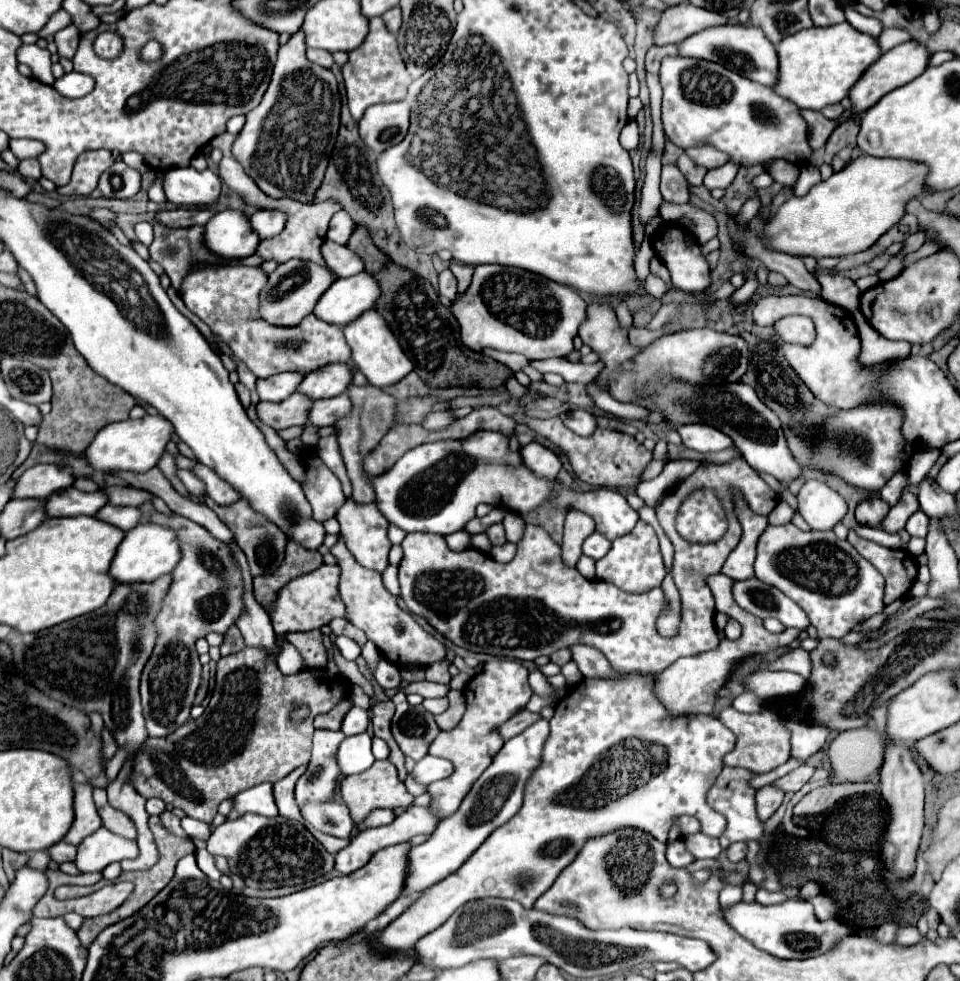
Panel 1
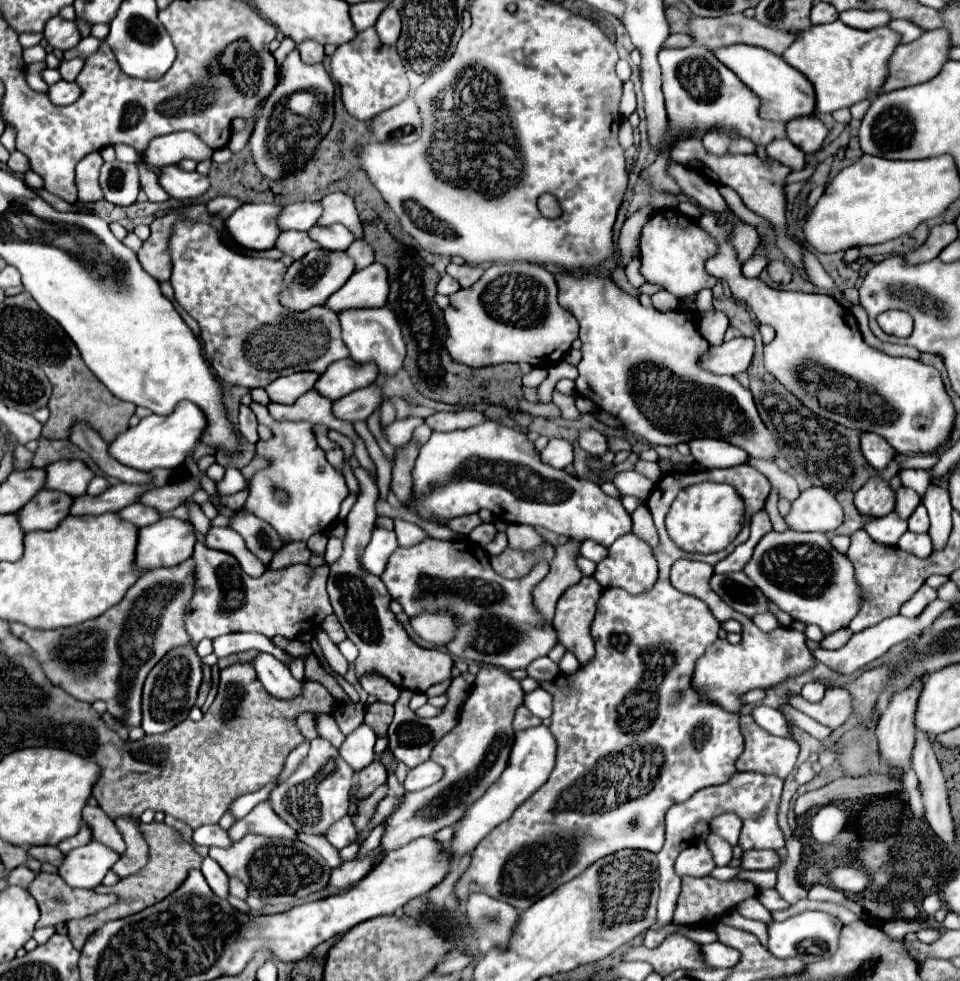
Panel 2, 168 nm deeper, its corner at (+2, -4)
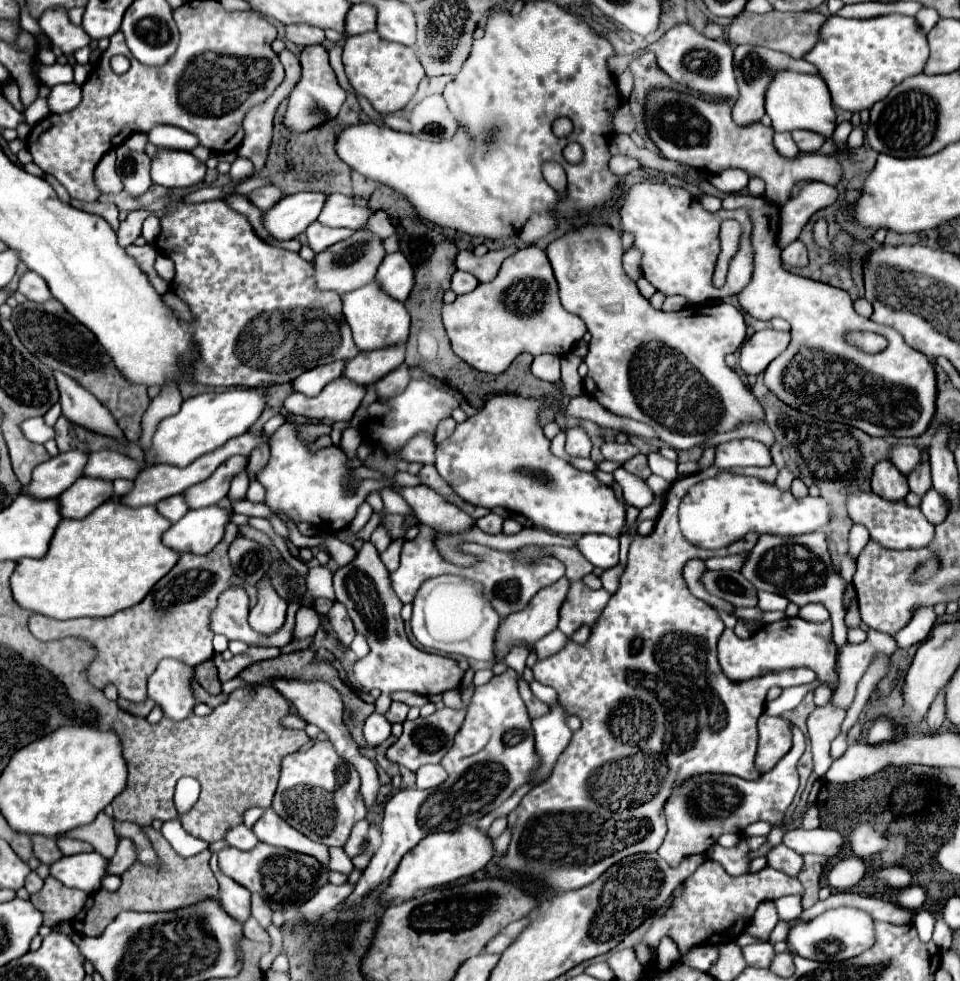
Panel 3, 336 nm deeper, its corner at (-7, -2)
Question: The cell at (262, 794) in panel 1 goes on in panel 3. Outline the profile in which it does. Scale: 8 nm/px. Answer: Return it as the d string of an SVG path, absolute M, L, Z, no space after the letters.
M267 808L251 830L261 842L267 842L273 846L283 846L283 848L289 848L295 852L305 852L305 854L321 860L321 864L329 862L329 852L323 844L313 842L307 836L301 836L301 832L295 830L293 826L289 826L277 812L273 812L273 808Z

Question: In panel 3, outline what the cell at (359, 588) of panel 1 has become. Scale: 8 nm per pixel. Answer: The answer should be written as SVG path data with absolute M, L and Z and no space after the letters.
M363 542L353 562L349 562L333 574L333 588L335 598L341 604L345 604L349 618L355 624L355 630L363 634L369 644L369 654L355 664L355 678L367 692L373 688L381 692L381 696L375 700L377 714L385 714L389 710L389 694L395 690L433 696L445 690L453 690L461 684L463 670L457 666L457 660L441 654L425 654L409 642L401 618L403 604L393 592L389 572L383 568L377 548L371 542Z

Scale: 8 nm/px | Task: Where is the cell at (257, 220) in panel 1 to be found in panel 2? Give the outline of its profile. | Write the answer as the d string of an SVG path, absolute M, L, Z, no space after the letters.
M294 202L278 218L280 230L310 230L322 214L320 202Z

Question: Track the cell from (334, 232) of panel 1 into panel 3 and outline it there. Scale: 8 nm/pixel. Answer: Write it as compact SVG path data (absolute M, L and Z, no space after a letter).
M313 222L307 226L305 234L307 234L309 246L315 252L321 252L321 250L325 250L341 240L347 240L353 234L353 230L351 228L329 228L329 226L323 226L319 222Z

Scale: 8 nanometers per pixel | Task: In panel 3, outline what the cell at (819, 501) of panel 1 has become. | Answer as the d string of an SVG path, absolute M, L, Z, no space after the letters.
M721 472L717 478L707 478L695 484L683 498L679 508L679 528L683 536L699 548L725 548L747 532L799 536L815 532L831 520L831 504L821 496L793 498L791 492L779 492L775 484L757 482L749 476Z

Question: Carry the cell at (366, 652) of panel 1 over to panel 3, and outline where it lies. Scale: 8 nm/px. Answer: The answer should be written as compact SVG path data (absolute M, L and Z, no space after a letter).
M393 692L391 698L399 700L399 702L405 702L407 706L419 706L419 708L429 702L427 696L421 696L421 694L415 694L415 692Z

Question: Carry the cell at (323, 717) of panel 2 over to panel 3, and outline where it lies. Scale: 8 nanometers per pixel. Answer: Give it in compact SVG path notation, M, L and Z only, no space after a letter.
M273 678L271 684L273 684L273 688L277 688L277 690L297 708L299 716L301 716L305 722L319 726L319 728L329 736L331 744L335 746L335 750L337 750L337 754L339 754L341 758L345 758L347 762L351 762L351 764L357 768L357 772L359 772L359 776L361 776L361 794L363 794L363 800L365 800L365 804L367 804L367 808L371 808L371 806L377 802L377 790L379 790L377 768L375 768L375 764L373 764L371 760L367 760L367 758L361 754L357 742L353 740L353 736L349 734L347 726L343 724L343 702L341 702L339 692L337 692L331 684L327 684L327 682L323 682L323 680L303 682L303 680Z

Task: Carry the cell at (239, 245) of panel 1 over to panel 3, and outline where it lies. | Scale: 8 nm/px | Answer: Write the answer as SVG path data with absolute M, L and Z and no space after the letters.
M299 192L283 196L273 208L263 212L263 228L275 240L293 240L297 234L317 220L325 196L317 192Z

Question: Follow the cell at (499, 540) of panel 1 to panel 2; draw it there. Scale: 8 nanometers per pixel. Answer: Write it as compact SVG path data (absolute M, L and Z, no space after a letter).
M480 524L476 526L476 530L472 530L472 534L468 534L468 538L478 546L486 546L494 538L494 534L496 534L494 524Z

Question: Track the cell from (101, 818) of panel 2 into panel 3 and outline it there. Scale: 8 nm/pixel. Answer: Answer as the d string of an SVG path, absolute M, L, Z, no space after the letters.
M99 812L95 822L81 826L81 828L75 828L67 836L73 836L73 838L79 838L79 840L93 844L93 848L97 852L101 852L101 856L105 856L105 858L111 858L115 854L117 842L119 842L119 838L115 836L113 818L109 818L105 812Z

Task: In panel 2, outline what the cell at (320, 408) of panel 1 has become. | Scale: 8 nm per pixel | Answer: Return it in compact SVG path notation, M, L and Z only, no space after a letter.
M370 384L366 388L350 392L344 398L336 400L334 414L342 420L348 420L348 422L366 420L382 404L382 400L384 400L382 388L376 384Z

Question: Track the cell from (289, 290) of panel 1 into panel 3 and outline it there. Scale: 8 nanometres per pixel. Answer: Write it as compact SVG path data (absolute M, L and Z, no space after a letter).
M355 232L349 240L337 242L333 246L329 246L327 250L319 252L313 260L313 278L315 278L315 286L319 290L333 290L337 294L343 292L351 292L357 290L369 282L373 282L373 276L377 272L377 266L381 264L385 252L383 252L383 244L381 238L369 234L369 232Z

